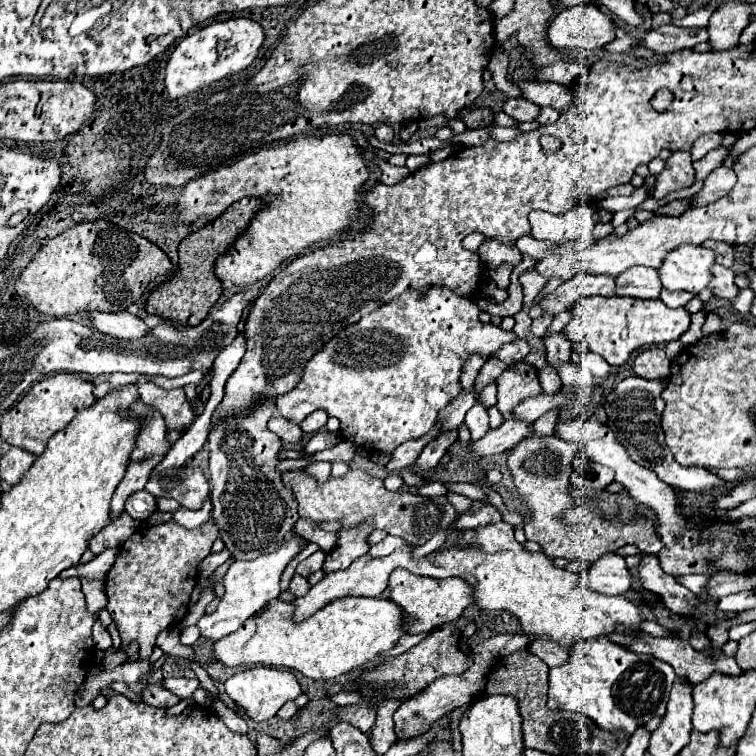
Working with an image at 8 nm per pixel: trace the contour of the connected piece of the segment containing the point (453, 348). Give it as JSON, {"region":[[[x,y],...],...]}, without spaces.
{"region":[[[429,289],[425,295],[421,293],[403,293],[399,295],[397,299],[393,299],[393,303],[385,303],[383,307],[375,309],[371,315],[363,317],[361,323],[355,323],[353,327],[347,327],[343,331],[339,331],[305,367],[303,371],[303,377],[301,377],[301,383],[289,391],[287,395],[281,395],[277,397],[275,401],[275,407],[279,407],[279,415],[281,417],[287,417],[289,421],[295,421],[295,423],[301,423],[309,413],[313,413],[315,409],[325,409],[329,413],[329,417],[337,417],[341,421],[341,435],[343,439],[355,443],[357,447],[361,449],[367,449],[367,451],[381,451],[381,453],[393,453],[395,447],[399,447],[401,443],[409,441],[409,439],[415,439],[415,437],[423,437],[433,425],[435,425],[435,419],[439,415],[439,411],[449,405],[461,391],[461,373],[463,373],[463,365],[465,361],[471,357],[471,355],[483,355],[485,359],[489,359],[495,351],[499,351],[499,347],[503,347],[505,343],[517,339],[515,331],[503,331],[499,325],[493,325],[493,323],[483,323],[479,319],[479,307],[473,299],[467,299],[467,297],[459,297],[455,293],[451,293],[449,289]]]}

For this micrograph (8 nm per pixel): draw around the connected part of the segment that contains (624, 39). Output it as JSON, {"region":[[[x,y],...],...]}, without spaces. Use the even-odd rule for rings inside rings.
{"region":[[[619,29],[617,31],[617,39],[613,43],[605,45],[605,49],[607,51],[617,51],[617,53],[631,53],[631,39],[633,37],[629,37],[623,29]]]}

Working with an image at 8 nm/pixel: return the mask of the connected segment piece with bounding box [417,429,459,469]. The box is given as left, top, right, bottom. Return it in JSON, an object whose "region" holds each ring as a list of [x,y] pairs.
{"region":[[[457,429],[457,431],[441,433],[435,441],[431,441],[431,443],[423,449],[423,453],[421,453],[419,459],[417,459],[417,467],[419,467],[419,469],[431,469],[431,467],[435,467],[435,465],[439,463],[439,459],[445,455],[445,451],[457,441],[457,437],[459,437],[459,429]]]}

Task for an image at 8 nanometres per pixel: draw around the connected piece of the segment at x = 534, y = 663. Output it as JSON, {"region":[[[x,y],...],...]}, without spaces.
{"region":[[[523,649],[501,659],[501,663],[495,665],[487,675],[485,695],[513,695],[519,701],[525,747],[551,755],[601,755],[601,751],[617,747],[617,737],[613,733],[601,731],[587,715],[547,709],[547,671],[549,667],[539,657],[535,657],[529,649]]]}

